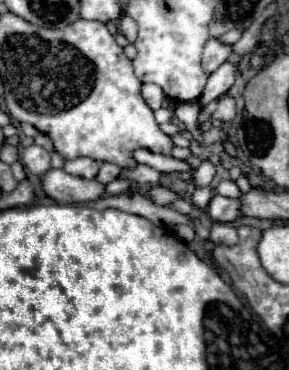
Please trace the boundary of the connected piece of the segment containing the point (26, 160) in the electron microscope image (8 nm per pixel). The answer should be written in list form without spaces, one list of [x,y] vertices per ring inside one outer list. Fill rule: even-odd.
[[[28,146],[28,148],[22,148],[20,152],[20,162],[24,164],[24,168],[36,176],[42,176],[44,172],[50,170],[50,154],[40,148],[40,146]]]

